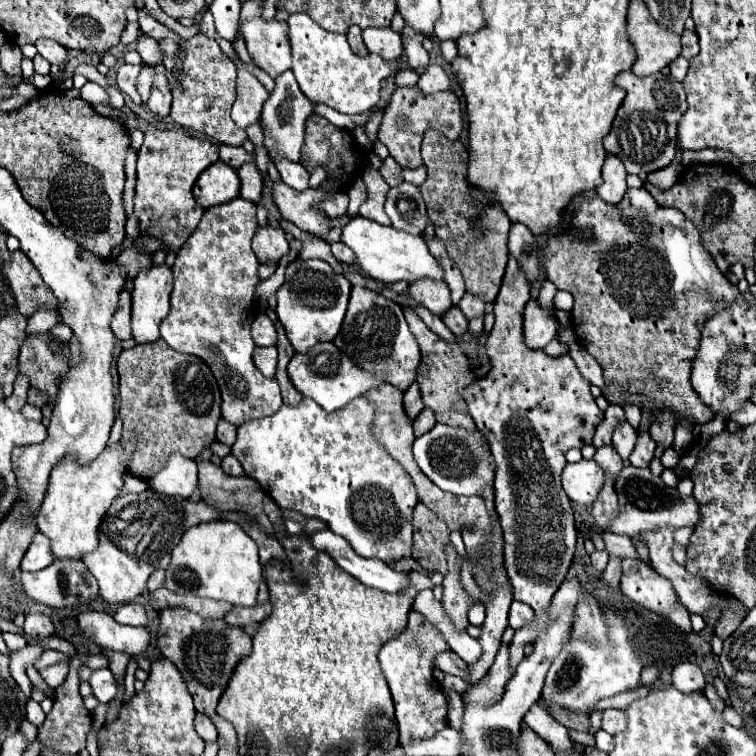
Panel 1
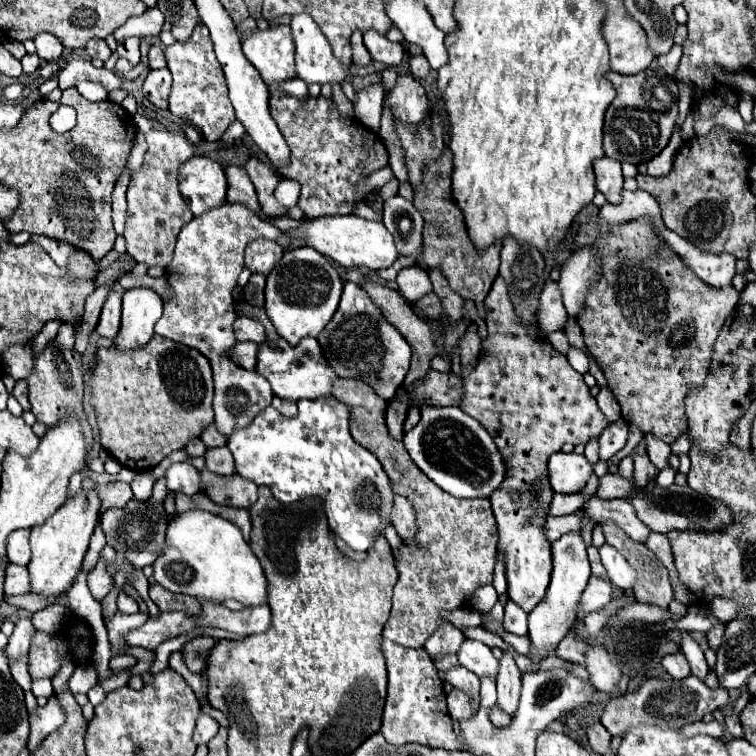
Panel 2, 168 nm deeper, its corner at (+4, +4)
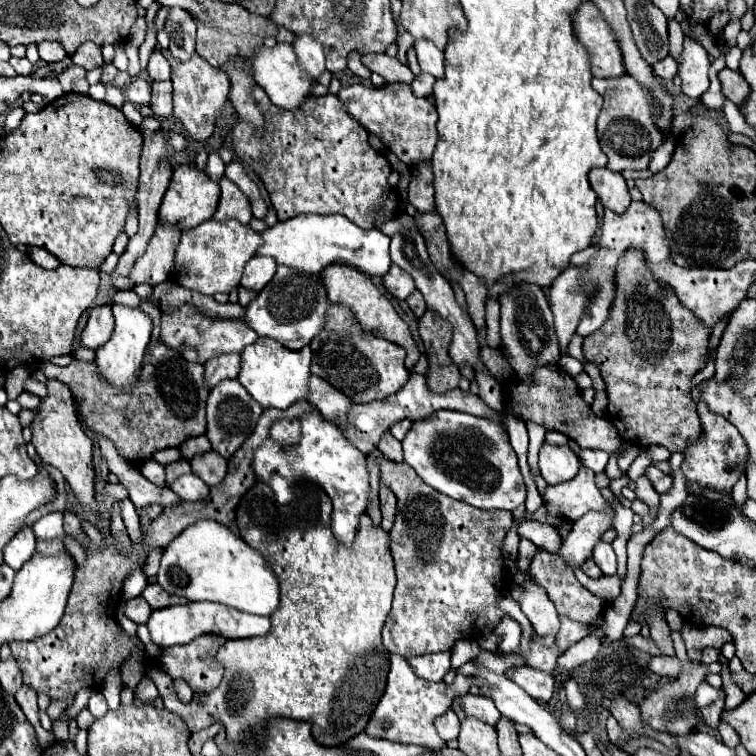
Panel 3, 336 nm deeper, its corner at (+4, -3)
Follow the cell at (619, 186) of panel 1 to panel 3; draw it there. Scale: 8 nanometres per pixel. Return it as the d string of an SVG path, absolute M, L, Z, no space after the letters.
M597 167L589 171L589 183L605 209L623 213L629 207L631 197L629 197L629 191L621 173L611 173L605 167L601 169Z

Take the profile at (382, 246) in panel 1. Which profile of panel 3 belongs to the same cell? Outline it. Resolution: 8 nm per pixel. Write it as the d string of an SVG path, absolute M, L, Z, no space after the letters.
M299 215L287 221L279 221L275 227L269 227L261 233L263 245L257 255L275 257L277 263L295 267L307 273L321 273L323 267L331 263L351 265L367 275L383 277L389 267L389 237L379 229L361 229L351 223L345 215Z

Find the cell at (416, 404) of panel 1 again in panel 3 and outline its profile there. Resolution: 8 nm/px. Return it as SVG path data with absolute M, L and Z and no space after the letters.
M389 431L383 433L383 439L379 441L377 449L391 461L397 461L397 463L403 461L403 457L401 457L401 441L397 441Z

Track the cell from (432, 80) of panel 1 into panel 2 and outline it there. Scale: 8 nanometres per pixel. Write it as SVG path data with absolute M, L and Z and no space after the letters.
M401 71L395 86L389 90L387 106L395 122L399 120L403 126L419 126L429 110L429 100L423 84L409 72Z

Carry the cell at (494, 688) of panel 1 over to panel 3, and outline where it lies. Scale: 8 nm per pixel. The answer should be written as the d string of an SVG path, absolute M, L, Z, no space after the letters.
M449 709L449 711L443 713L441 717L437 717L437 719L435 719L435 727L437 727L437 731L439 731L439 735L441 735L443 739L447 739L447 741L457 739L457 735L459 735L459 719L457 719L457 715L453 713L453 709Z

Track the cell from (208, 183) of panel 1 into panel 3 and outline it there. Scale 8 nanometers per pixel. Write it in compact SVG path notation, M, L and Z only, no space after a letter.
M177 165L173 169L173 177L169 183L169 189L163 197L163 203L159 207L159 219L167 223L179 223L179 227L193 229L195 225L211 219L217 211L217 201L221 195L221 187L217 181L207 179L205 171L199 171L195 165Z

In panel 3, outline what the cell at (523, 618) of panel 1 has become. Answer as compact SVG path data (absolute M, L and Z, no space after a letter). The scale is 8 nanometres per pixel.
M505 617L497 627L495 633L499 637L499 651L503 653L515 653L519 651L519 637L521 637L521 627L515 619Z

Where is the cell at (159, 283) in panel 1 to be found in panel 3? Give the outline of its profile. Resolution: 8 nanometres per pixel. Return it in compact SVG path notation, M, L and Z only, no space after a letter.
M115 303L111 309L115 315L115 329L113 329L111 339L95 351L95 363L99 367L99 373L109 383L113 383L115 387L129 387L135 383L135 379L141 371L141 359L143 359L143 353L151 341L153 321L139 307L125 307L125 305Z

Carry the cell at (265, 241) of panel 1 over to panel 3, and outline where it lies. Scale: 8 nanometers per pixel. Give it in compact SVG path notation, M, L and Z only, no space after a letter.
M255 255L247 261L245 265L245 271L243 271L243 279L241 279L241 285L247 287L247 289L255 289L255 291L261 291L275 275L275 259L271 257L261 257L261 255Z

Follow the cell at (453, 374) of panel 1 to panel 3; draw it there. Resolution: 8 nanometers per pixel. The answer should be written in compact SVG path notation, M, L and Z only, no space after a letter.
M329 265L327 269L323 269L321 273L323 277L323 283L327 287L327 295L333 303L343 303L347 305L355 317L359 319L363 331L369 331L369 333L375 333L377 337L383 337L391 343L397 343L399 347L403 347L407 351L407 359L405 359L405 367L407 371L411 371L415 367L415 363L419 361L421 353L419 353L419 347L415 343L415 339L411 337L411 331L409 331L409 325L401 319L401 315L395 311L395 307L391 305L391 301L385 297L385 293L371 281L369 275L357 271L355 267L347 267L347 265Z

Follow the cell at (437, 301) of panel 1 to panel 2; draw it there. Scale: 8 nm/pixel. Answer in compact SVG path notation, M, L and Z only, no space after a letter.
M409 266L409 268L399 270L399 274L397 274L397 286L399 286L401 296L405 300L409 300L411 304L415 300L419 300L419 296L425 296L427 292L433 290L429 274L423 268L417 268L417 266Z

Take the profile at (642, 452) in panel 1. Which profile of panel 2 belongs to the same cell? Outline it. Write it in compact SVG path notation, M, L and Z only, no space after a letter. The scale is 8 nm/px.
M639 454L639 456L635 456L633 482L635 482L639 488L647 486L647 482L653 480L653 478L657 476L657 472L659 472L659 470L655 470L655 466L651 464L651 460L649 460L647 454Z

